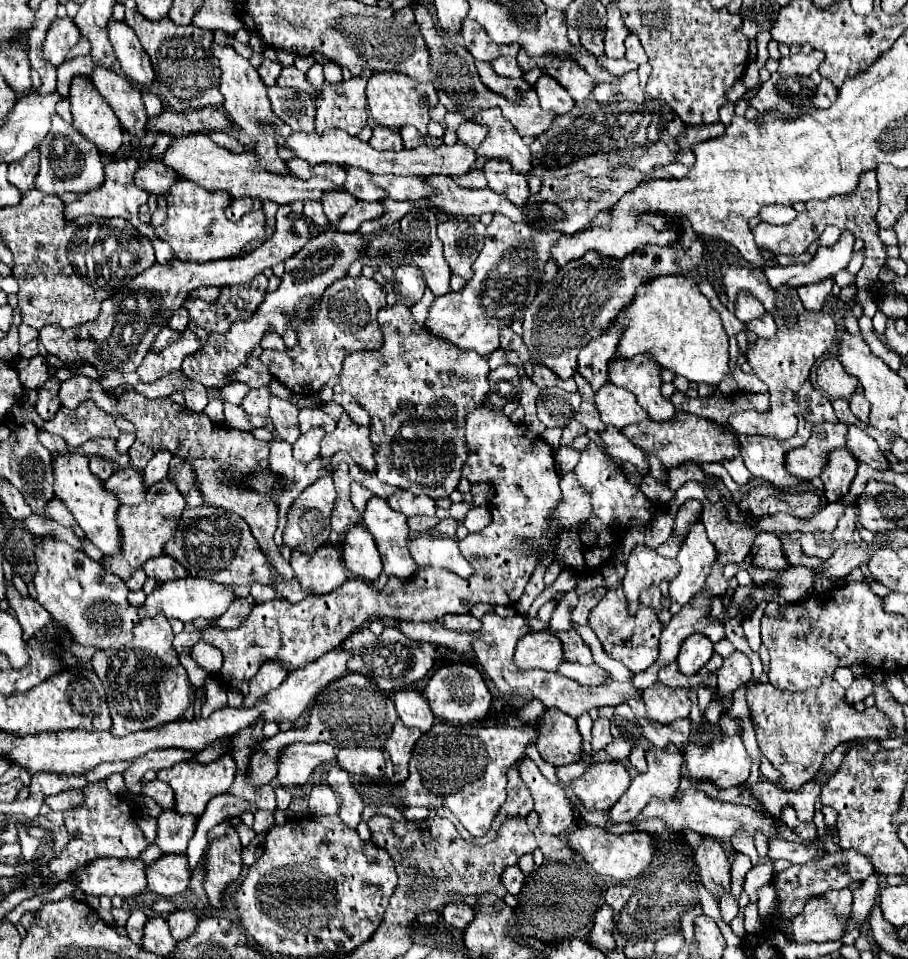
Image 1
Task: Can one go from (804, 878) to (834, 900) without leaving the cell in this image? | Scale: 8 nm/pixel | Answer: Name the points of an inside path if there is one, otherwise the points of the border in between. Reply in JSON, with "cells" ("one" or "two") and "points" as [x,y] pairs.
{"cells":"two","points":[[791,918],[799,916],[799,913],[805,908],[805,903],[808,903],[809,897],[824,896],[830,890],[841,890],[850,886]]}

